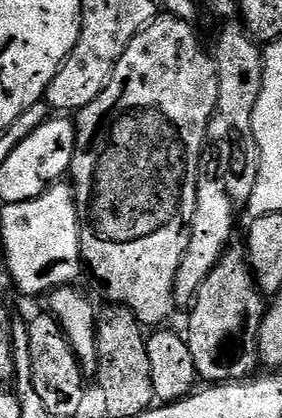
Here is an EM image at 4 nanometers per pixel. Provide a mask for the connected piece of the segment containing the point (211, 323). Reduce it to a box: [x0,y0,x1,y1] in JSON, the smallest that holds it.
[186,244,266,384]

